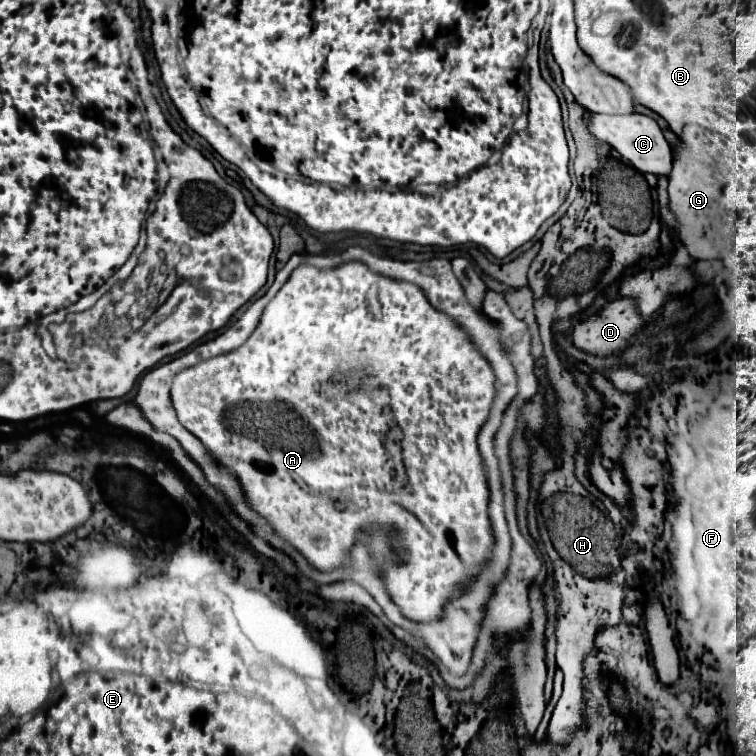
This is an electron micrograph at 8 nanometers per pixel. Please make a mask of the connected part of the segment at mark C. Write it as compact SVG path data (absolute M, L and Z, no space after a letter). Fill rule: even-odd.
M593 113L588 117L589 133L597 141L605 142L618 150L622 155L622 161L628 165L634 165L640 173L654 173L654 175L670 175L672 171L672 151L668 141L664 139L662 129L658 123L640 113L632 115L610 115L605 117L603 114Z

